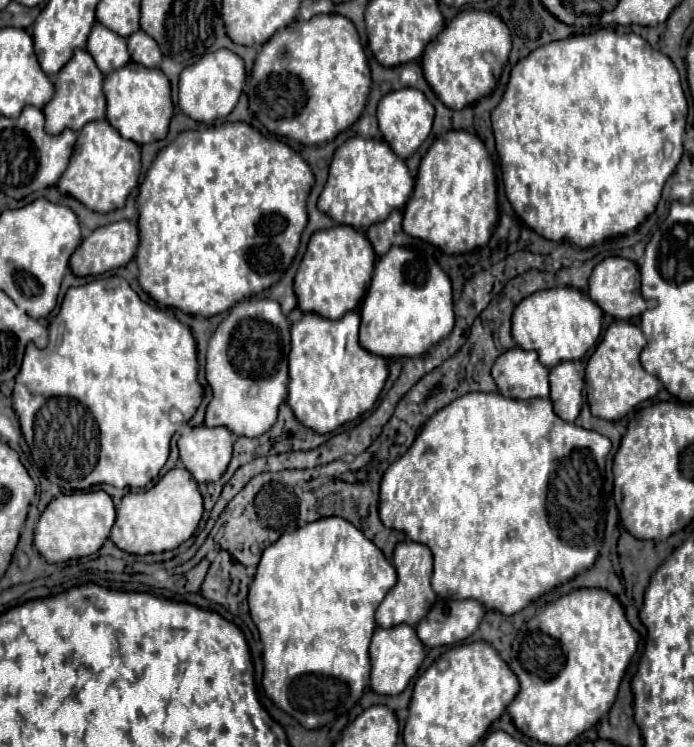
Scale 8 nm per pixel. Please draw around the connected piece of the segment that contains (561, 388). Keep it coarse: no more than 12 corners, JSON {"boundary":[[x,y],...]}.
{"boundary":[[567,360],[553,366],[549,384],[555,414],[575,422],[583,378]]}

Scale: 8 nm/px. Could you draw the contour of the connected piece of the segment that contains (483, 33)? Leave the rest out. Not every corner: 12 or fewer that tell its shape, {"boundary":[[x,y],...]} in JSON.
{"boundary":[[463,10],[425,46],[421,66],[451,110],[495,88],[511,32]]}

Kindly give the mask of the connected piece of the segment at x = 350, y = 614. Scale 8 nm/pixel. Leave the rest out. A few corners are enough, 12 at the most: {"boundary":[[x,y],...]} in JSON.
{"boundary":[[351,522],[271,544],[249,586],[265,694],[305,728],[369,684],[397,572]]}

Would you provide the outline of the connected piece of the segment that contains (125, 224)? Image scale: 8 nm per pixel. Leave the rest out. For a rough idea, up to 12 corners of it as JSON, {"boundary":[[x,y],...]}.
{"boundary":[[131,220],[93,230],[73,252],[77,276],[99,276],[135,256]]}

